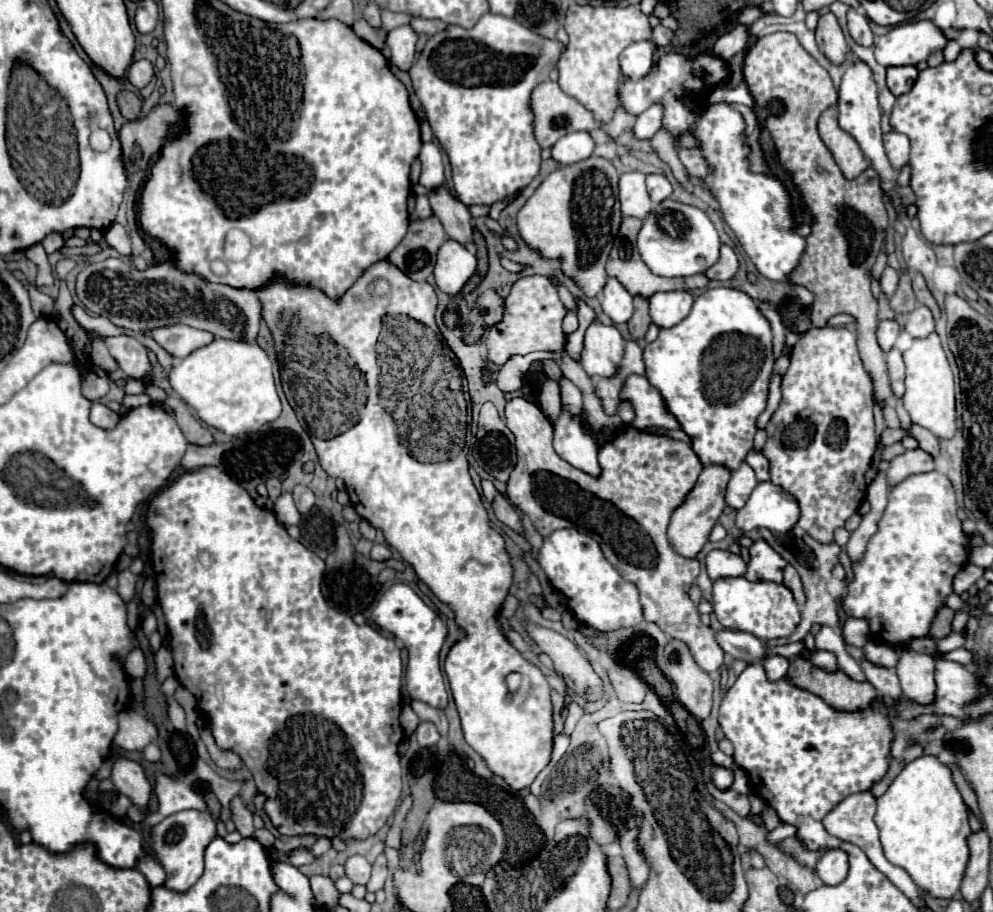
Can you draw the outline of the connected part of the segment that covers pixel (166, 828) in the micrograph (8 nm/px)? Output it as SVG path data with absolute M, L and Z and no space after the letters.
M188 809L168 815L152 829L152 849L156 851L160 865L164 867L168 881L164 883L172 891L188 891L204 873L204 851L212 839L216 839L216 821L208 811Z

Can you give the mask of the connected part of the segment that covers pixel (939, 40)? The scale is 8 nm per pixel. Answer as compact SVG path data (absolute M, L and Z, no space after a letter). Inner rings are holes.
M930 19L902 23L880 37L876 43L876 61L884 67L918 65L930 53L942 51L946 43L948 39Z

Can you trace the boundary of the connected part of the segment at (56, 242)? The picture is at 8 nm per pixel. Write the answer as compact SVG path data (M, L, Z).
M48 233L46 237L44 237L44 241L42 241L42 245L44 245L44 249L46 249L46 253L54 253L54 251L58 251L62 245L64 245L64 239L62 239L62 233Z

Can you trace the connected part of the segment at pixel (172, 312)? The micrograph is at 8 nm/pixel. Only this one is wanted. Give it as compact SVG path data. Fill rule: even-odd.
M124 259L90 263L78 273L76 293L88 311L102 315L116 327L130 329L134 333L146 333L158 327L182 323L224 339L254 341L258 335L262 305L256 297L256 291L236 291L236 287L222 283L208 283L198 273L182 271L176 259L152 263L144 271L136 269Z

